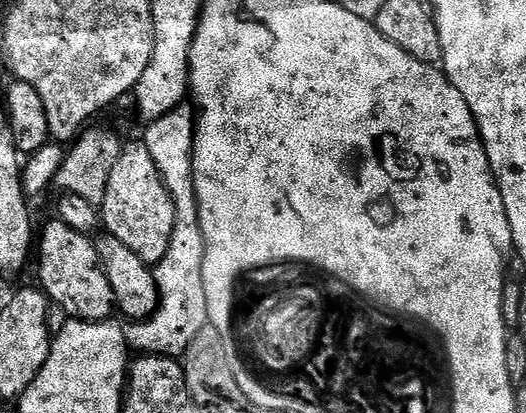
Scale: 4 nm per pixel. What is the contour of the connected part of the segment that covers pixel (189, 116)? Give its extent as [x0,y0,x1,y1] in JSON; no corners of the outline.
[125,103,209,358]

